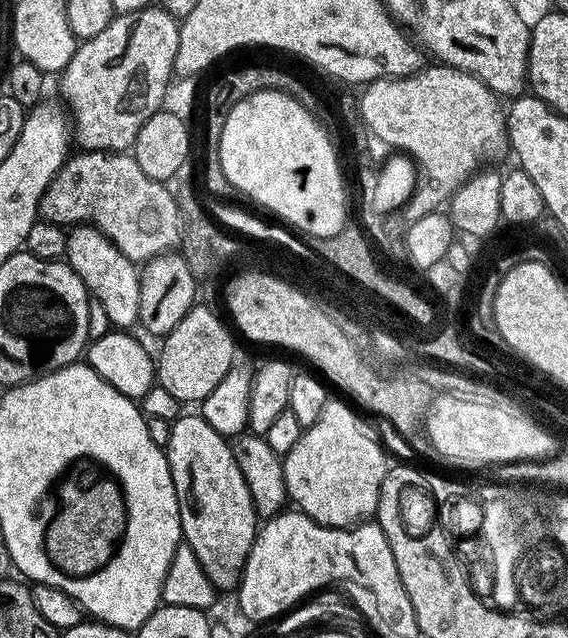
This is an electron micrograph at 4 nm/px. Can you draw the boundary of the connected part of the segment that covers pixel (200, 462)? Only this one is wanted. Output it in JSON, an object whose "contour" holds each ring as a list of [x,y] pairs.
{"contour":[[[182,413],[170,424],[170,440],[166,442],[164,450],[168,465],[172,469],[172,485],[176,485],[183,540],[190,546],[192,553],[196,553],[200,565],[204,565],[204,573],[208,573],[208,581],[212,581],[214,588],[219,592],[233,592],[242,579],[242,570],[258,533],[260,518],[254,509],[248,484],[244,481],[236,457],[233,456],[231,444],[227,436],[208,425],[201,413]]]}

